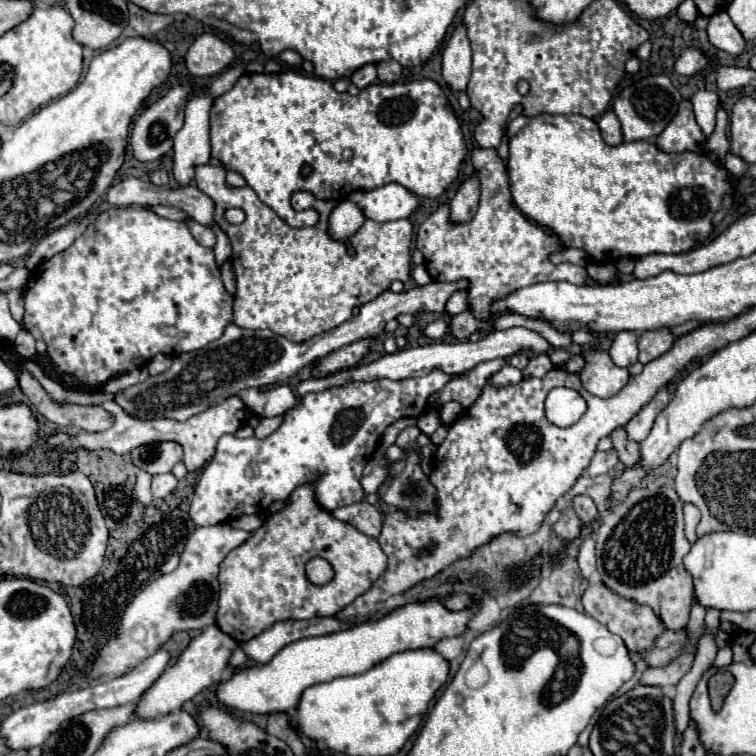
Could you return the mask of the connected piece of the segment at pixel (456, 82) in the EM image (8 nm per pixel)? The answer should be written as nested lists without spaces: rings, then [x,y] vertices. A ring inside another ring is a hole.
[[[458,26],[442,56],[442,76],[452,90],[466,90],[472,72],[472,52],[466,28]]]

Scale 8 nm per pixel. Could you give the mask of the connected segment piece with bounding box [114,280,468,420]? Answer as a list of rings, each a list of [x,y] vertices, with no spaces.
[[[462,280],[456,284],[430,282],[426,286],[416,286],[408,292],[400,292],[400,294],[386,290],[372,302],[364,304],[360,308],[360,314],[354,316],[352,320],[344,322],[342,326],[338,326],[330,332],[314,336],[302,344],[290,342],[284,336],[274,334],[272,330],[244,330],[244,328],[236,326],[234,322],[230,322],[218,340],[210,342],[202,350],[176,356],[170,370],[166,370],[164,374],[158,374],[158,376],[150,376],[148,380],[118,392],[114,400],[128,414],[138,416],[138,418],[188,420],[190,416],[200,414],[206,408],[220,404],[228,396],[236,396],[244,388],[262,388],[262,386],[272,386],[272,384],[284,382],[290,376],[294,376],[300,368],[308,366],[316,358],[326,356],[332,350],[338,350],[360,338],[378,336],[378,334],[382,334],[386,322],[400,314],[416,314],[416,312],[442,314],[444,304],[450,298],[450,294],[456,290],[462,290],[466,286],[468,286],[468,282]]]

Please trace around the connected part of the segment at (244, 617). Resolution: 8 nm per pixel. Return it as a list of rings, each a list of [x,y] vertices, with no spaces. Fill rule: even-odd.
[[[302,484],[290,494],[286,508],[282,508],[276,514],[270,514],[264,520],[264,524],[258,530],[254,530],[244,544],[234,548],[222,560],[218,574],[220,600],[218,600],[216,624],[238,644],[244,644],[282,620],[310,620],[318,616],[334,616],[338,610],[348,606],[356,596],[364,594],[384,570],[386,570],[386,554],[382,552],[376,538],[358,532],[358,528],[354,528],[352,524],[334,520],[334,516],[330,516],[330,512],[318,504],[314,484]],[[314,556],[328,560],[336,572],[334,580],[330,580],[324,586],[314,586],[304,576],[304,564]]]

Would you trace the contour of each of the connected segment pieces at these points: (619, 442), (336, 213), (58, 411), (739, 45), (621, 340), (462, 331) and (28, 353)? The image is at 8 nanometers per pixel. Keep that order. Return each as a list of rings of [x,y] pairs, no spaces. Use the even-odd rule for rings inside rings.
[[[616,428],[616,430],[612,432],[612,444],[614,444],[614,448],[618,450],[620,460],[622,460],[628,468],[636,466],[636,464],[642,460],[642,458],[640,458],[640,446],[638,446],[636,442],[630,442],[630,440],[626,438],[624,428]]]
[[[342,200],[330,214],[330,226],[328,226],[328,232],[332,238],[338,238],[338,240],[344,240],[348,242],[348,238],[360,228],[360,224],[364,222],[364,214],[362,210],[350,202],[350,200]]]
[[[22,370],[18,384],[22,392],[30,398],[32,406],[36,406],[36,410],[44,418],[56,422],[58,426],[74,426],[86,432],[102,432],[110,428],[110,424],[114,424],[114,416],[110,416],[110,412],[106,412],[102,406],[78,406],[56,402],[28,370]]]
[[[718,12],[710,18],[706,34],[708,34],[710,44],[716,50],[724,50],[732,56],[738,56],[746,48],[746,42],[742,38],[742,34],[736,30],[736,26],[732,24],[732,20],[726,12]]]
[[[618,332],[610,346],[610,356],[616,366],[628,368],[638,360],[638,336],[634,332]]]
[[[464,310],[462,314],[452,316],[452,326],[450,326],[450,334],[456,336],[458,340],[466,340],[476,328],[492,328],[490,322],[480,322],[476,320],[470,310]]]
[[[25,329],[19,332],[14,343],[17,353],[26,359],[32,358],[37,353],[35,338]]]

